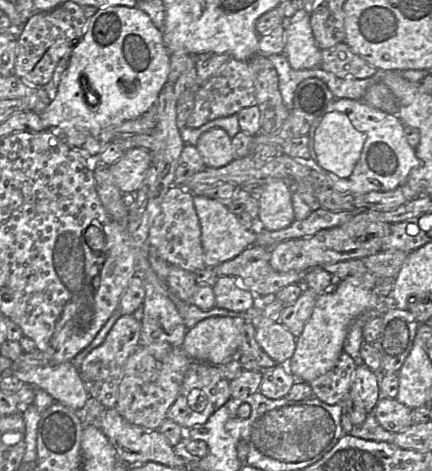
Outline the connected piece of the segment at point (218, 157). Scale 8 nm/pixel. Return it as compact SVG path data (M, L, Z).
M219 127L202 133L195 146L204 165L220 168L229 164L235 158L231 140L227 132Z

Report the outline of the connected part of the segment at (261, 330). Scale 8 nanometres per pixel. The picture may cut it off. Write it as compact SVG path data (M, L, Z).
M259 319L255 339L263 351L279 365L286 365L296 349L297 338L279 321Z

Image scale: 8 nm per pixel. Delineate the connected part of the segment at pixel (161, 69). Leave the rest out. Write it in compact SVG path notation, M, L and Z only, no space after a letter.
M127 6L98 9L87 19L85 33L71 51L69 65L58 87L53 90L52 101L40 114L40 118L52 133L70 129L103 130L139 118L157 104L158 96L168 82L169 69L170 52L165 45L162 31L144 11Z

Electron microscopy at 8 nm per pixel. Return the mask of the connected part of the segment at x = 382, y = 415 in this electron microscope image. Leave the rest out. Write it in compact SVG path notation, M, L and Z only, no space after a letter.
M381 397L373 410L379 424L389 432L399 433L414 424L413 409L395 398Z

